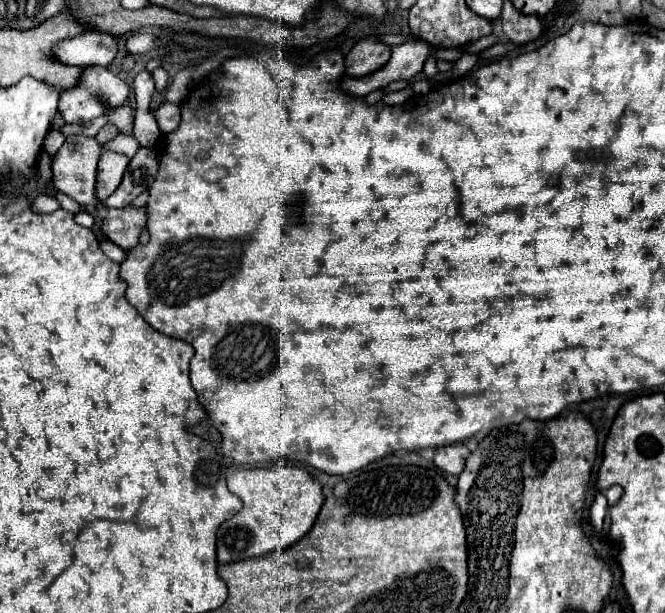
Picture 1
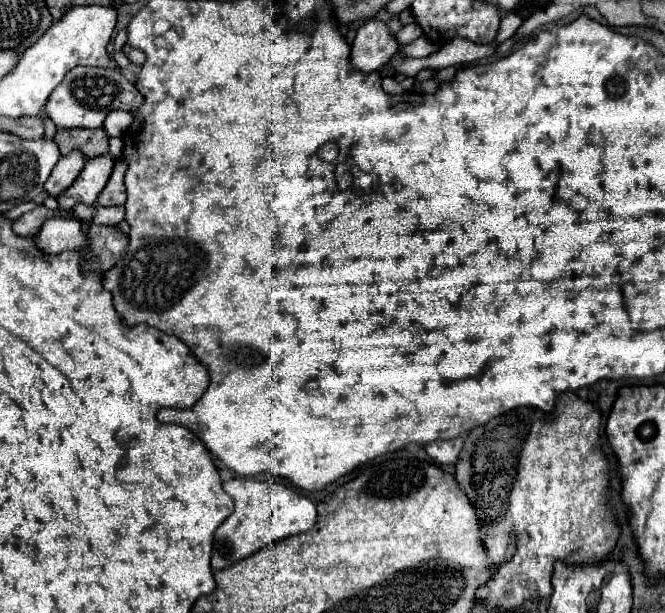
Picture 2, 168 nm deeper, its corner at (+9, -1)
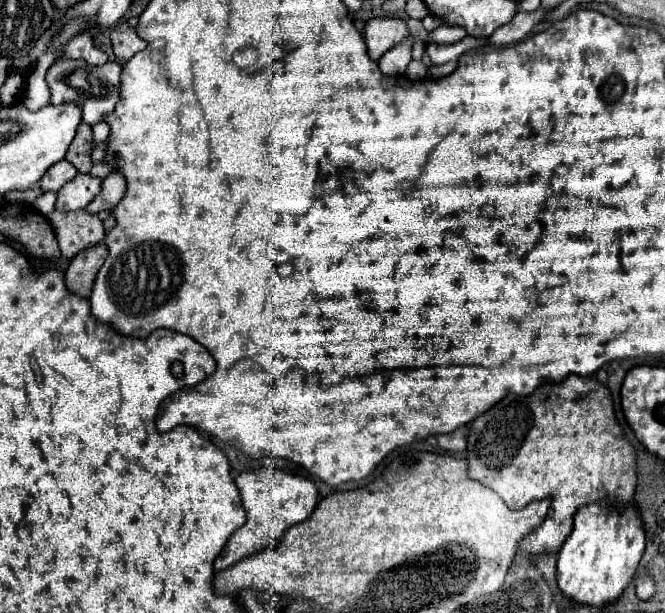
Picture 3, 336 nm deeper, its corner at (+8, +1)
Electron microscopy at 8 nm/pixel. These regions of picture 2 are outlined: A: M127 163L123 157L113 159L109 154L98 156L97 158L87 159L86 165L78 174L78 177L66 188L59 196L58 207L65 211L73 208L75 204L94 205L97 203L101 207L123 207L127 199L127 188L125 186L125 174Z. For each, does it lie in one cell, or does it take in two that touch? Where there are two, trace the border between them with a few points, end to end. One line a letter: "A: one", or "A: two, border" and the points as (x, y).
A: two, border (115, 159), (105, 186), (97, 195), (97, 202)

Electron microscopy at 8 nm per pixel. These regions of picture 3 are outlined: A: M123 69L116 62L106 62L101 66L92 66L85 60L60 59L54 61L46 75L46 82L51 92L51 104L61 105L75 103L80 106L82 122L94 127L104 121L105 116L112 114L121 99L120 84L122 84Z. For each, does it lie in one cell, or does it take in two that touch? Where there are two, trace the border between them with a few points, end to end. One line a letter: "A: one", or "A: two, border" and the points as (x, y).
A: one

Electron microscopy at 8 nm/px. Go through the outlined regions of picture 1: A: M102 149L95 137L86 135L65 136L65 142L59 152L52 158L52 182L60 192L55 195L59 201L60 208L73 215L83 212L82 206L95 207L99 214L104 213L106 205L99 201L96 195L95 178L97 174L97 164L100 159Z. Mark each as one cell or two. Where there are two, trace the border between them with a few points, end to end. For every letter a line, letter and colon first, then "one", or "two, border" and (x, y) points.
A: two, border (60, 192), (64, 192), (81, 206)

